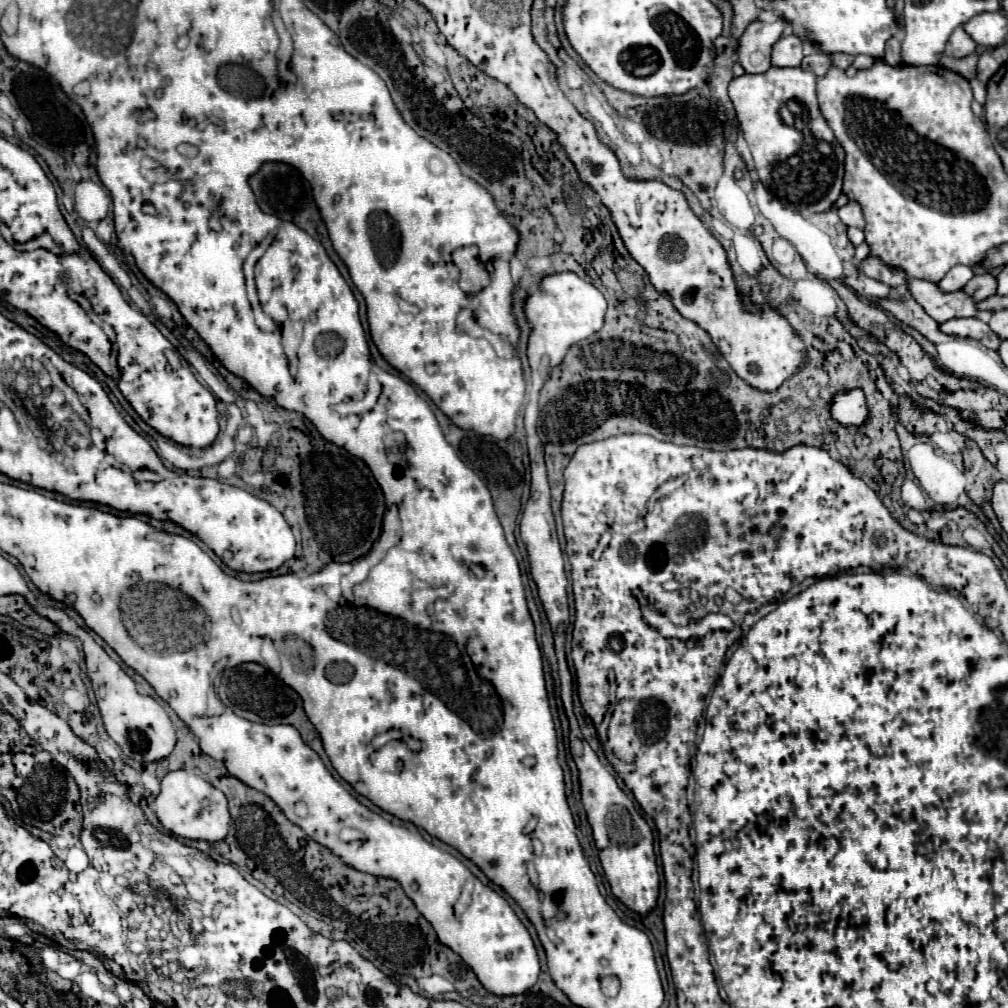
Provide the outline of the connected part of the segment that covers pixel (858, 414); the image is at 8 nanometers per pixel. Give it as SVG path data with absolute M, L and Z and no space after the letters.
M858 387L836 391L834 397L832 397L830 413L832 413L834 421L838 421L840 425L844 425L848 429L862 427L870 417L870 409L868 409L868 403L866 403L866 393Z

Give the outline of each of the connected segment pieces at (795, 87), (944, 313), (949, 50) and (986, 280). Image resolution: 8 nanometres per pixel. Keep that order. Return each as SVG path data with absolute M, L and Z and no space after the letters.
M770 67L760 75L736 77L728 93L760 181L770 195L786 207L796 205L814 213L832 209L842 191L844 149L818 107L816 75L800 67Z
M910 279L908 287L912 297L938 323L946 323L950 319L960 319L960 317L976 317L980 313L980 309L976 307L978 303L964 289L946 293L938 287L938 283L924 279Z
M958 27L958 29L954 29L954 33L948 39L944 55L948 55L948 57L966 57L974 51L976 51L974 39L962 27Z
M986 271L982 275L972 277L972 281L968 281L968 285L964 289L968 289L968 293L972 293L972 297L976 297L976 301L982 301L982 299L996 293L998 281L996 281L996 275Z

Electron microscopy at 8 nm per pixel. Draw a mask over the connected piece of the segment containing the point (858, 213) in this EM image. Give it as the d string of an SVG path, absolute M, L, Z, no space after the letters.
M848 201L848 205L840 207L838 209L838 215L840 219L848 225L848 227L858 227L858 229L864 229L864 215L862 215L862 207L858 201Z

